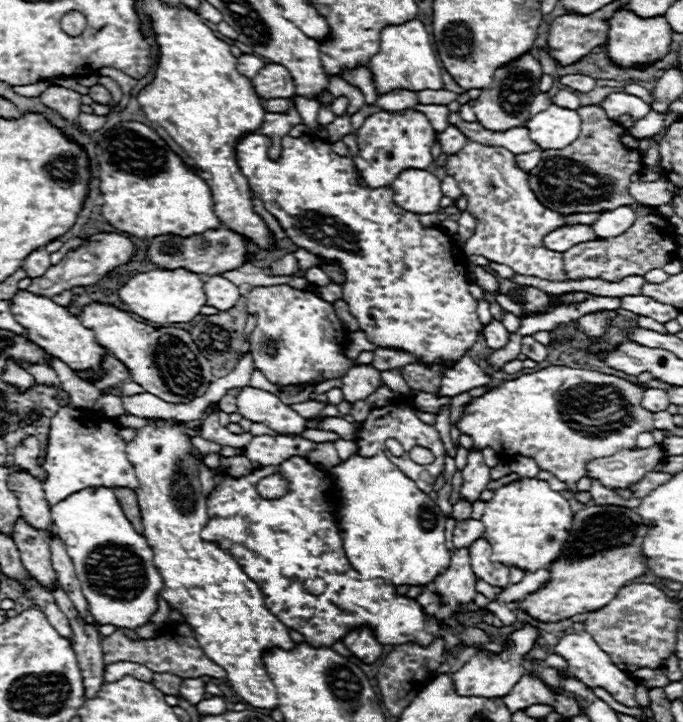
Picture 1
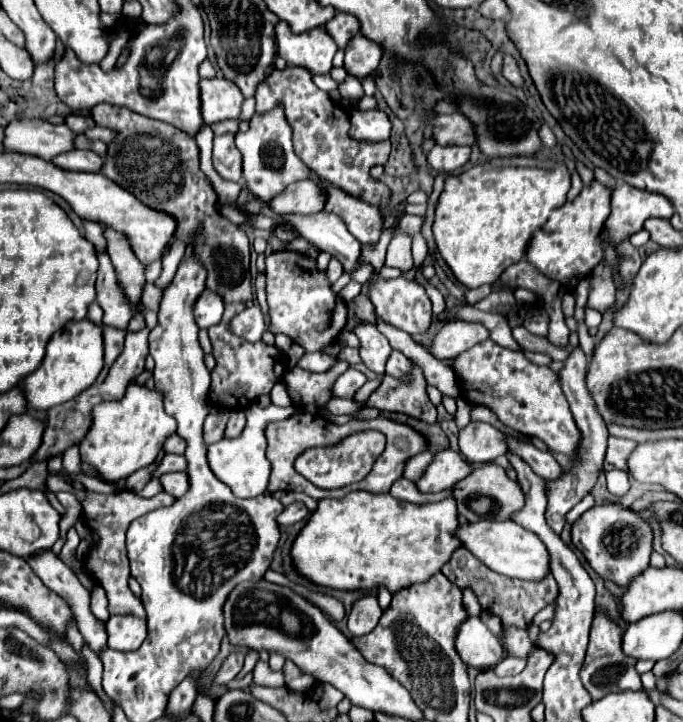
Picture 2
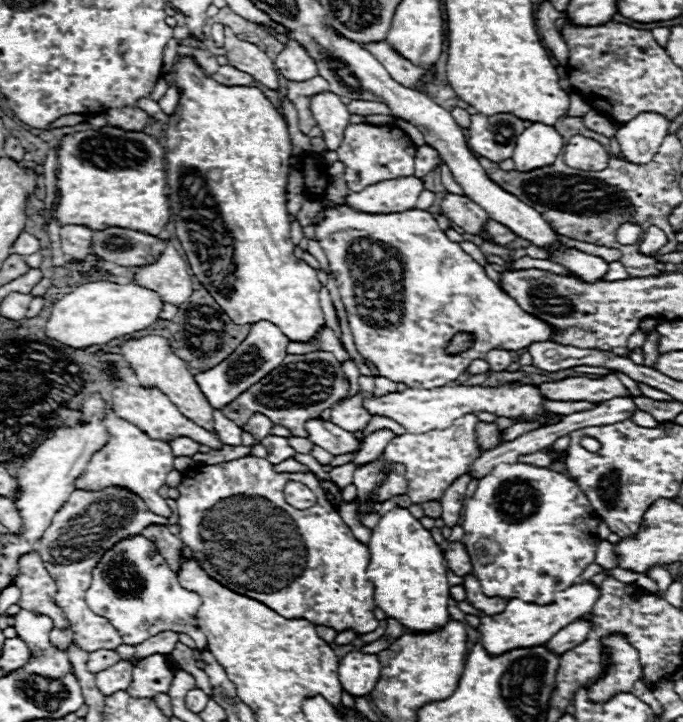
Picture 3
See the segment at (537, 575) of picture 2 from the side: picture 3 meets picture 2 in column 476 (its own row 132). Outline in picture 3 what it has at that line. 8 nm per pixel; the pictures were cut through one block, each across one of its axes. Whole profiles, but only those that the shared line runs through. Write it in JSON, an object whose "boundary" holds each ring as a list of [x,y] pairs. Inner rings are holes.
{"boundary":[[[534,122],[528,126],[516,142],[514,166],[516,170],[534,170],[538,166],[548,166],[562,152],[564,140],[554,126]]]}

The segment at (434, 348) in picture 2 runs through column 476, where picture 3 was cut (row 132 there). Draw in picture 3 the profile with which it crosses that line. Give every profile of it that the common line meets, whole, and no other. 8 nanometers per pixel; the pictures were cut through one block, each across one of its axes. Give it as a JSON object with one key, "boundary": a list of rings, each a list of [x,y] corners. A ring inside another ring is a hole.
{"boundary":[[[332,92],[314,94],[310,100],[310,110],[318,128],[324,132],[324,142],[328,150],[338,150],[338,144],[344,138],[344,128],[350,124],[350,112],[346,104],[342,104],[340,96]]]}

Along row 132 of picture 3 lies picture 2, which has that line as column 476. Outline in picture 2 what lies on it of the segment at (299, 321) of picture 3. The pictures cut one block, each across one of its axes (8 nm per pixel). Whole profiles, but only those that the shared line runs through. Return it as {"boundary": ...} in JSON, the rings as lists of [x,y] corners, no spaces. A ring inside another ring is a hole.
{"boundary":[[[496,158],[486,161],[483,164],[475,165],[470,169],[464,170],[464,172],[460,172],[460,174],[456,174],[456,176],[450,174],[450,176],[446,178],[444,190],[442,190],[440,200],[438,200],[438,206],[436,206],[436,218],[434,218],[432,232],[434,232],[434,240],[436,240],[436,246],[438,246],[438,252],[440,252],[442,260],[448,264],[448,268],[452,270],[452,274],[456,276],[456,280],[458,280],[460,284],[464,284],[466,288],[478,288],[478,286],[482,286],[482,284],[492,284],[492,282],[496,282],[496,280],[500,278],[500,274],[502,274],[508,266],[512,266],[514,262],[520,262],[522,256],[524,256],[524,252],[526,252],[526,244],[528,244],[528,240],[532,238],[534,230],[542,228],[544,222],[546,222],[546,218],[550,216],[550,212],[556,210],[558,206],[562,206],[562,204],[566,202],[566,194],[568,194],[568,190],[570,190],[570,172],[566,170],[564,163],[547,159],[545,161],[538,161],[536,165],[535,167],[519,168],[519,166],[515,166],[515,159],[513,163],[510,159]]]}

